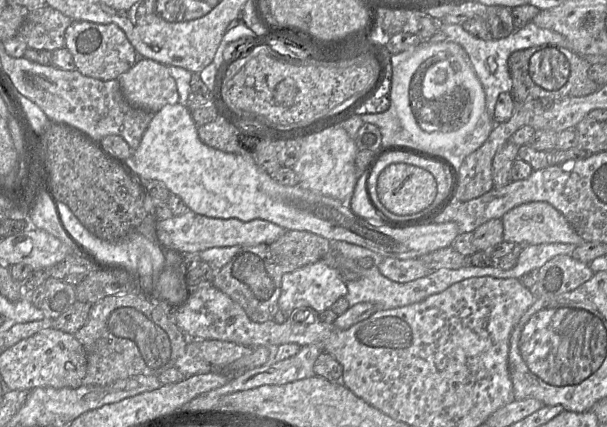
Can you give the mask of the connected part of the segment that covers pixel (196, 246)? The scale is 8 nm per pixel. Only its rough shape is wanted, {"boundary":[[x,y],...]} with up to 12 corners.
{"boundary":[[187,210],[159,220],[164,246],[184,256],[212,247],[271,243],[270,221]]}

